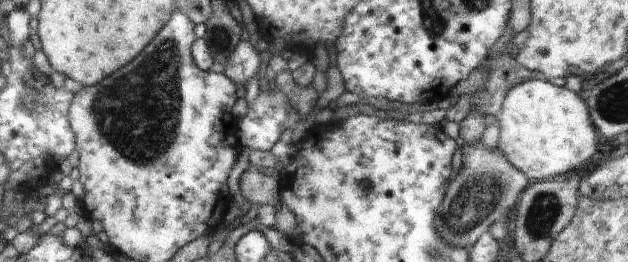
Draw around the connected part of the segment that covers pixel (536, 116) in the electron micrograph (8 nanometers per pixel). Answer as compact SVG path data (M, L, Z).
M535 77L516 83L504 97L500 114L498 147L504 158L529 181L541 181L581 168L597 152L597 144L603 142L590 120L586 102L575 92L557 87L543 77Z

